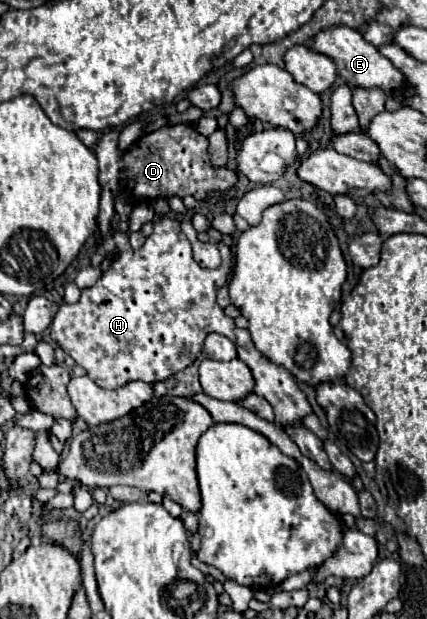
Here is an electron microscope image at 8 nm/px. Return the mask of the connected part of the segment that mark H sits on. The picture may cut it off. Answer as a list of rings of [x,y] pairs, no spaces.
[[[158,217],[152,235],[140,249],[130,247],[124,231],[110,233],[92,255],[90,265],[98,267],[112,249],[120,251],[118,259],[92,287],[82,289],[80,301],[60,305],[52,321],[50,337],[86,369],[94,383],[116,389],[138,379],[154,385],[186,369],[202,355],[206,335],[218,331],[236,345],[238,357],[250,367],[256,381],[254,393],[272,405],[276,423],[300,423],[312,407],[294,375],[266,359],[254,347],[248,329],[238,329],[234,319],[216,303],[218,289],[228,285],[232,273],[232,251],[222,241],[214,241],[214,245],[222,255],[222,265],[210,271],[192,259],[190,241],[182,233],[176,217]]]

